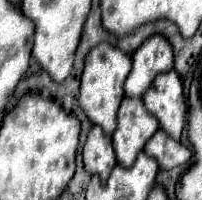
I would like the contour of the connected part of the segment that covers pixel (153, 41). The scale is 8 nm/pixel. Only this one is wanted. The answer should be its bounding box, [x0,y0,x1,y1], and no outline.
[124,36,174,96]

